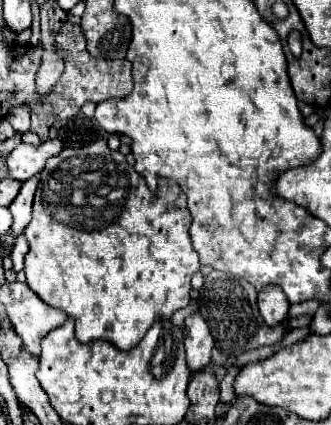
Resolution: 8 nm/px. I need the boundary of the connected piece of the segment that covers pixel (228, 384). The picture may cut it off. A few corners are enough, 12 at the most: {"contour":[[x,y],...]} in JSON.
{"contour":[[231,367],[221,381],[221,403],[237,397],[233,391],[239,367]]}

